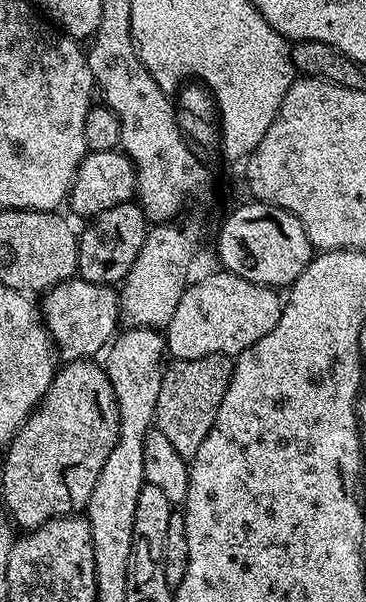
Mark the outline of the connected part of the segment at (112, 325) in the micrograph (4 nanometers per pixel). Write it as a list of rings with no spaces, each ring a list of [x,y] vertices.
[[[80,277],[63,281],[50,287],[39,299],[39,310],[45,330],[53,336],[53,346],[62,360],[92,360],[95,355],[106,350],[107,344],[118,334],[121,306],[117,300],[118,292],[108,283],[92,283]]]

